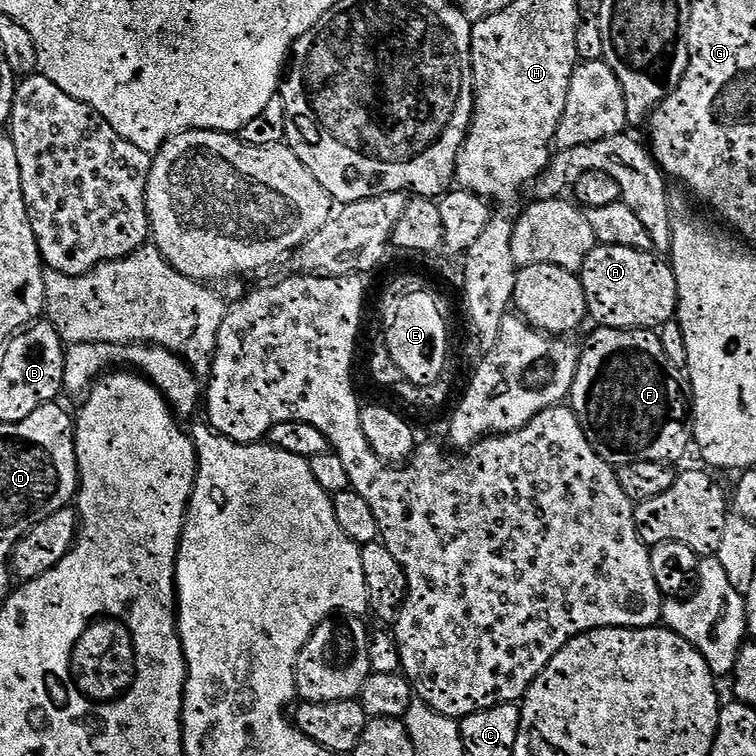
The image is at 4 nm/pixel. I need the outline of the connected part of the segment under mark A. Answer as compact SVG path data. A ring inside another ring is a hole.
M597 243L578 275L584 283L588 316L606 328L659 330L674 319L680 299L671 263L664 264L651 251L639 252L626 246Z

